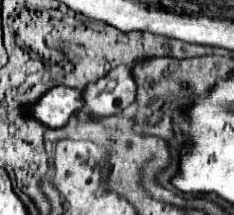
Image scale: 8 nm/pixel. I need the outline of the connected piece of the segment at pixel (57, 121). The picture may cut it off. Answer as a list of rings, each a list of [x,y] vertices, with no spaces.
[[[53,87],[35,103],[35,119],[47,127],[65,127],[83,105],[83,93],[79,89]]]

